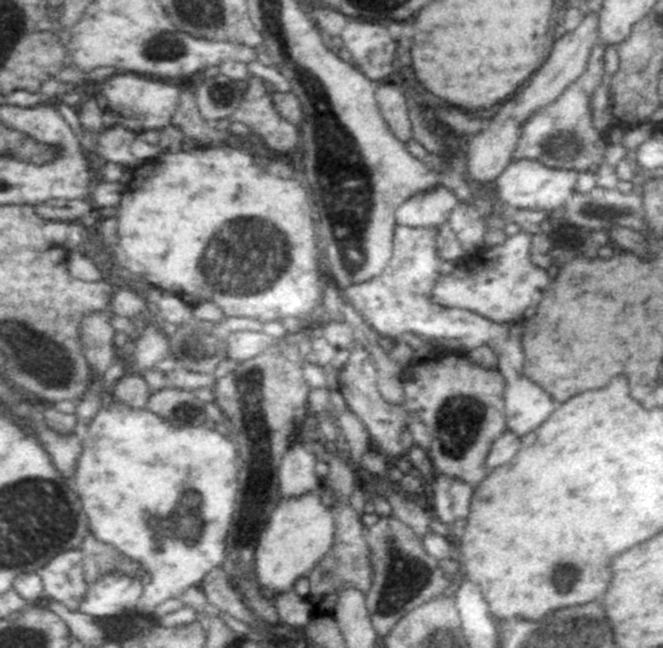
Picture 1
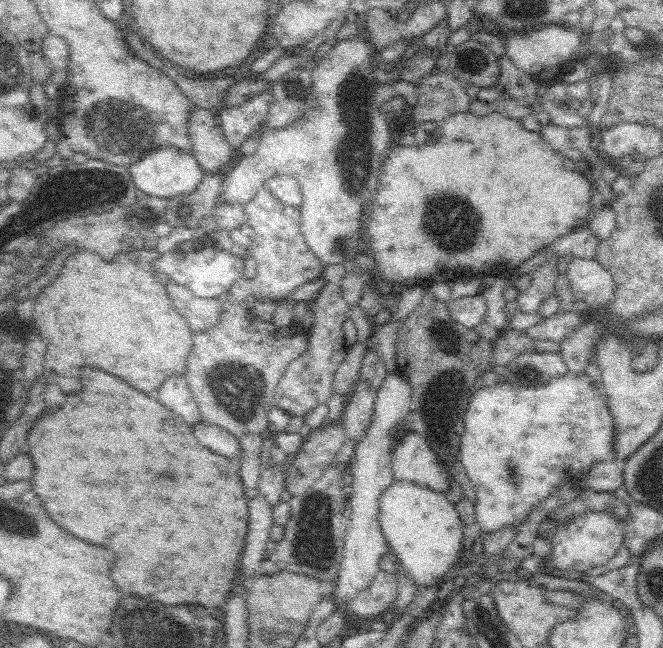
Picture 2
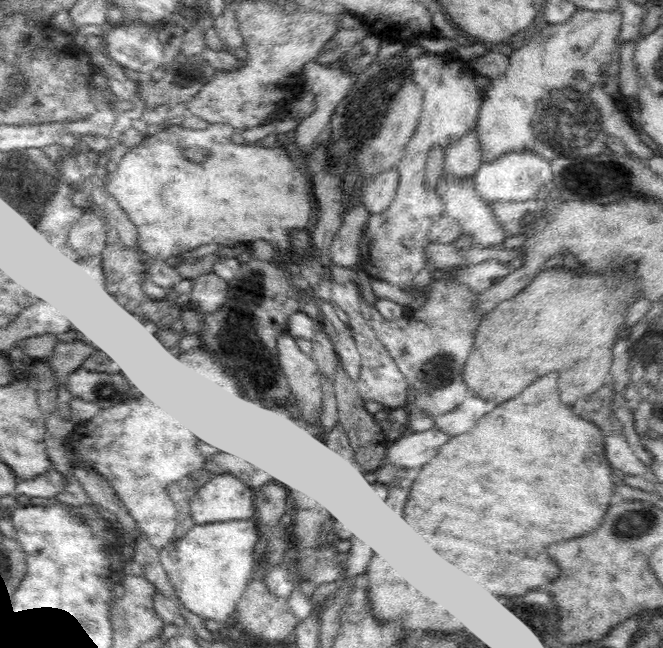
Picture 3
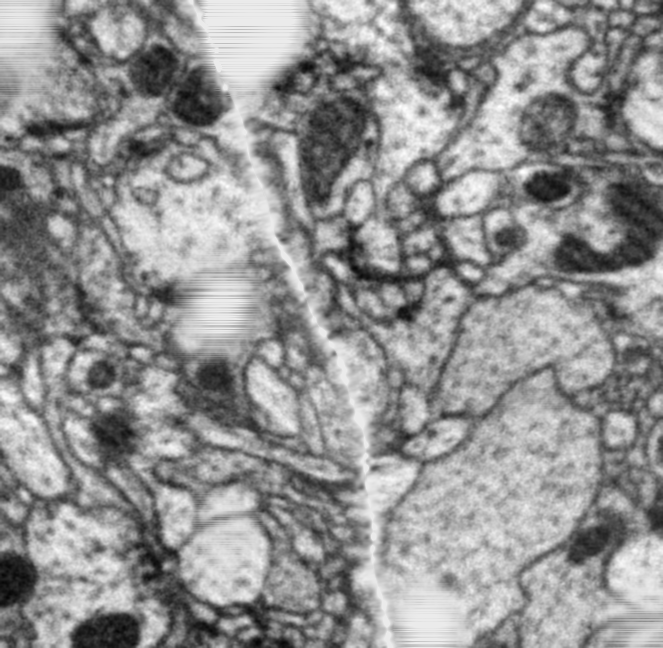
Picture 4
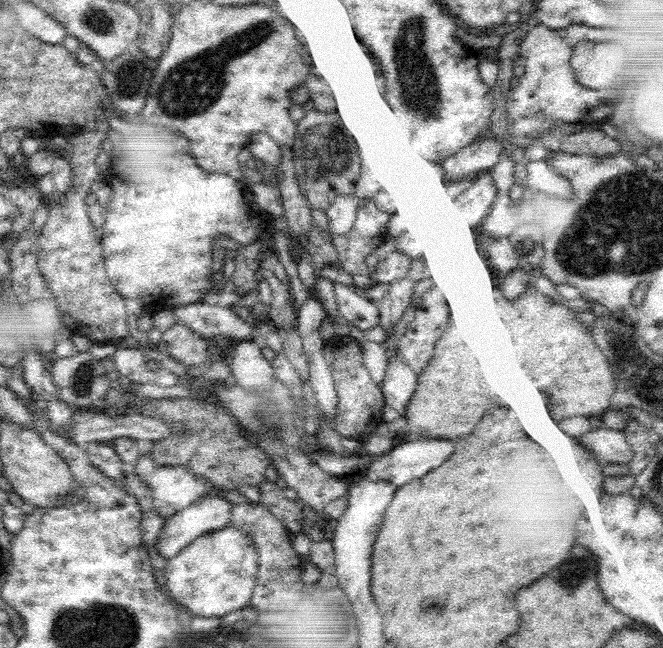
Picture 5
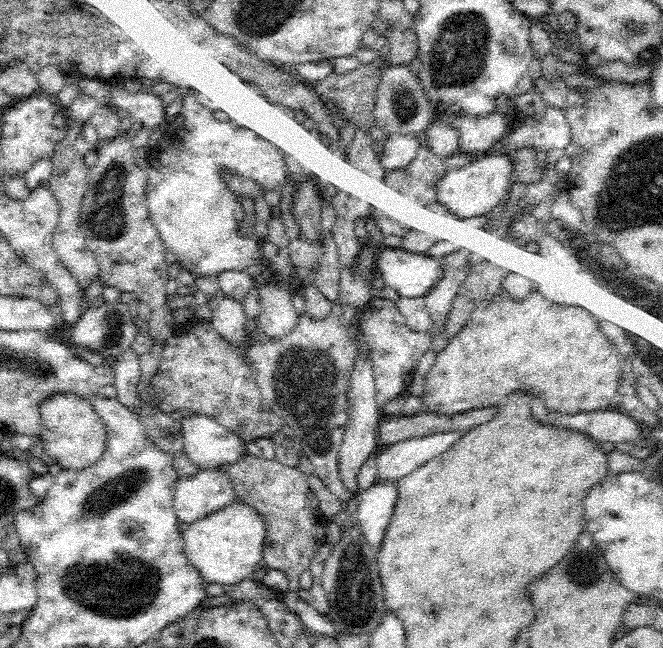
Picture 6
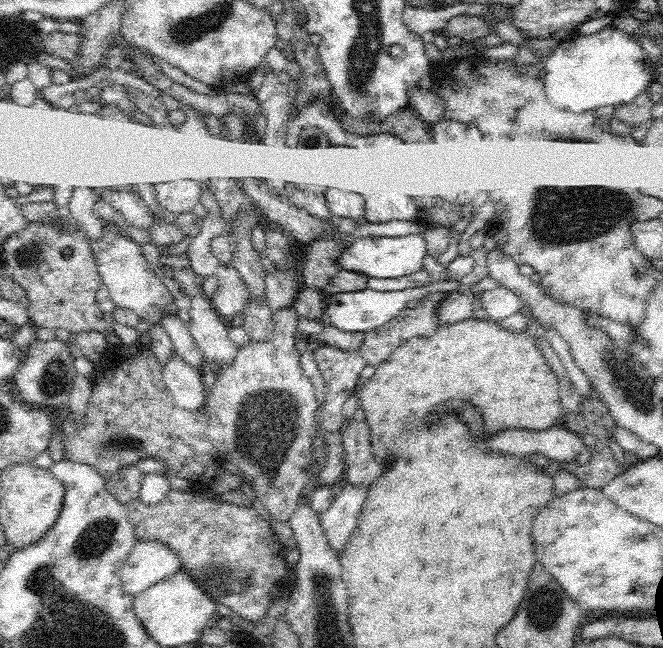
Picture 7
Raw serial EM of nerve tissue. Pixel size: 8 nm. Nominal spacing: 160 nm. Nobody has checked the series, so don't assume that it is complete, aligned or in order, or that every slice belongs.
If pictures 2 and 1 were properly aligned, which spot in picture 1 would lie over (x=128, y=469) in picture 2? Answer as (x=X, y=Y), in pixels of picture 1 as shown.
(x=575, y=490)

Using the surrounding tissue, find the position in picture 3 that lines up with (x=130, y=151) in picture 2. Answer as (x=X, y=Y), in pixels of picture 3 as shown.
(x=557, y=143)

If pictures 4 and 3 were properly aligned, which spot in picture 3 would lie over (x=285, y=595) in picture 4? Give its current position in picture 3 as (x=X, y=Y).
(x=259, y=617)

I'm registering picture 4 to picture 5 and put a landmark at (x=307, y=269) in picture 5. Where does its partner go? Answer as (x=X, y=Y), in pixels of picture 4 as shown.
(x=315, y=260)

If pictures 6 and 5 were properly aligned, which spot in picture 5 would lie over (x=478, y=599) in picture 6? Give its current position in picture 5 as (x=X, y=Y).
(x=462, y=620)

